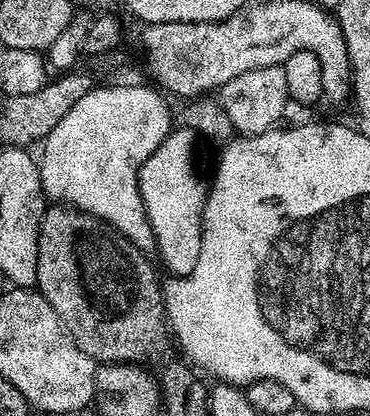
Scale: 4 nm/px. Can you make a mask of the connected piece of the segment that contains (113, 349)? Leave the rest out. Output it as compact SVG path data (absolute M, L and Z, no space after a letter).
M60 203L45 208L44 218L40 221L38 275L36 276L35 288L44 296L46 303L50 303L50 307L54 307L58 319L64 325L64 330L72 336L77 347L86 351L86 355L90 355L93 361L97 363L148 363L146 361L168 361L171 359L173 346L170 344L170 329L166 324L162 285L161 282L156 282L156 269L148 262L148 257L149 254L145 250L138 248L134 243L130 243L130 239L126 239L126 235L122 235L117 229L95 217L93 213L83 213L80 209L65 207Z

